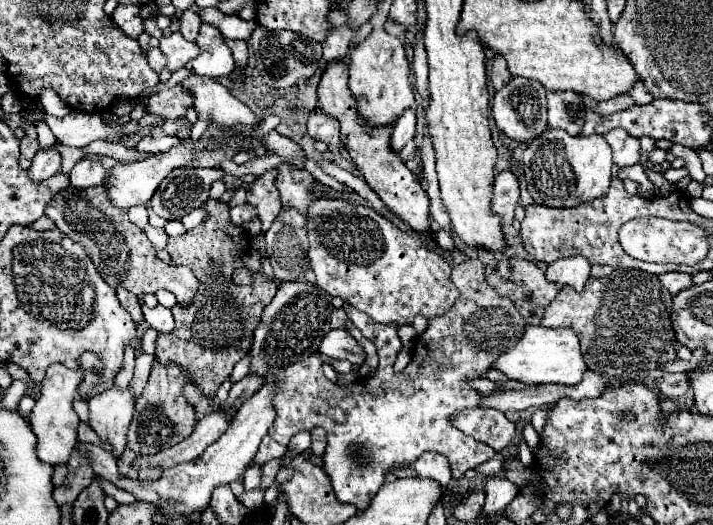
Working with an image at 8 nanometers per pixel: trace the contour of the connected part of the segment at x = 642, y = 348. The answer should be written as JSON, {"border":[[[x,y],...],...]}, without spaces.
{"border":[[[615,270],[607,278],[591,278],[579,294],[571,286],[559,290],[555,300],[547,306],[541,326],[545,328],[573,328],[589,370],[601,370],[607,376],[621,376],[623,372],[655,370],[661,364],[677,358],[677,340],[671,326],[671,294],[661,286],[659,278],[639,270]]]}

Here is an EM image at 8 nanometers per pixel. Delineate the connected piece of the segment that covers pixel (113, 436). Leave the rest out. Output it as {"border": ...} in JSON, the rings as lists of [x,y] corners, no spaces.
{"border":[[[105,390],[89,400],[89,426],[97,432],[101,442],[111,444],[113,454],[121,456],[125,450],[125,436],[135,412],[131,390]]]}

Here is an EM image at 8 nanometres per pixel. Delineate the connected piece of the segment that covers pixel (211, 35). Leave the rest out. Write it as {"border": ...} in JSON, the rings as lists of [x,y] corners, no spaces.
{"border":[[[201,24],[201,32],[195,44],[201,48],[201,54],[193,58],[189,66],[185,66],[191,74],[219,78],[219,76],[229,76],[233,72],[231,50],[225,46],[223,34],[215,26]]]}

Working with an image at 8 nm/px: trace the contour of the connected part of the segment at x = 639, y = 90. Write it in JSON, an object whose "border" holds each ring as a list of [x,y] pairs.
{"border":[[[641,82],[633,84],[633,90],[629,90],[629,96],[634,99],[637,105],[645,105],[653,101],[652,94],[645,90],[645,86]]]}

